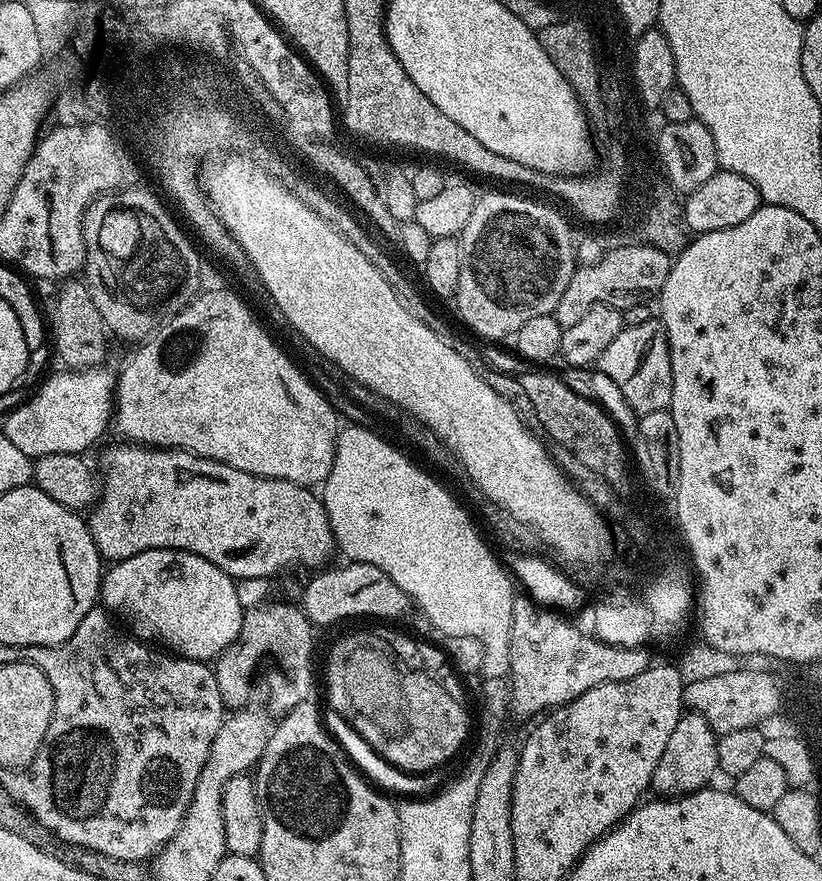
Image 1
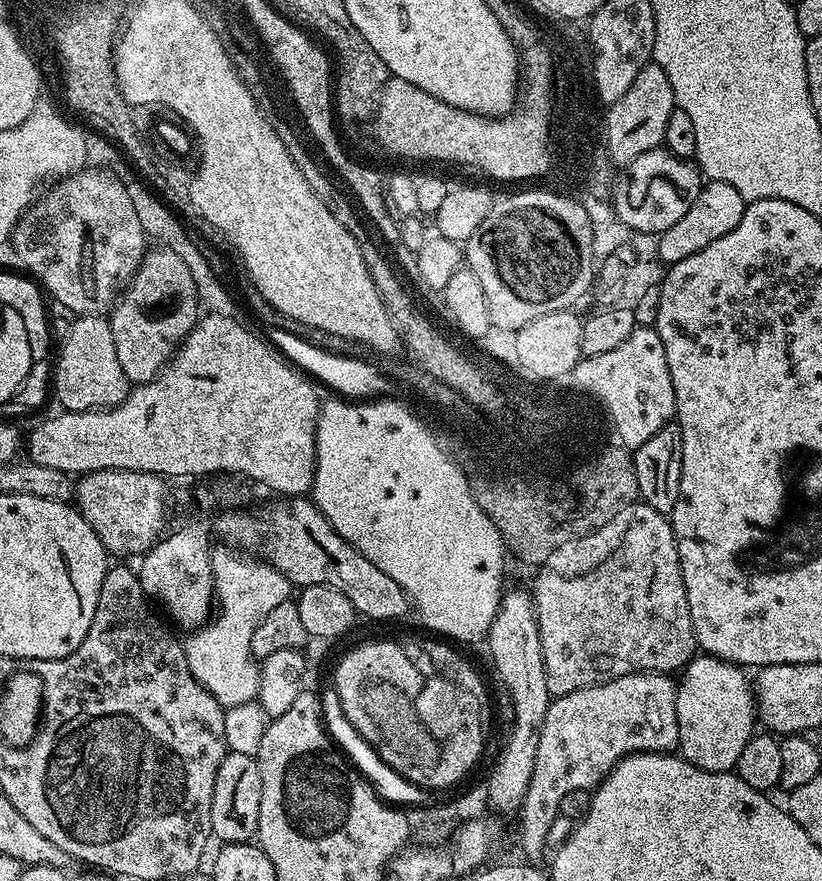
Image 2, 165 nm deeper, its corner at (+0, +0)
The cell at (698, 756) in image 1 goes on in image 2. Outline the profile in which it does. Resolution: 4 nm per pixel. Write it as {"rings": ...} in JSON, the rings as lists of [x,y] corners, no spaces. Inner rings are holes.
{"rings":[[[707,654],[693,655],[684,665],[675,681],[676,709],[678,710],[678,752],[684,759],[702,770],[730,772],[735,769],[738,757],[746,747],[746,742],[754,735],[758,724],[758,713],[754,701],[754,690],[750,680],[744,677],[743,667],[720,660]]]}

